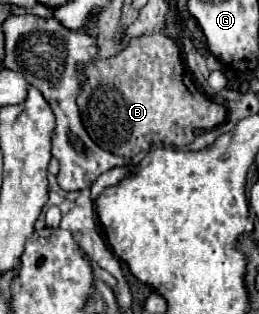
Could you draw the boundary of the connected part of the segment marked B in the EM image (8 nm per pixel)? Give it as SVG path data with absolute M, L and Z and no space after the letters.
M150 34L130 40L130 44L116 56L88 64L84 72L84 86L78 96L82 122L90 138L104 150L126 160L160 146L186 146L194 140L194 130L210 130L226 120L226 108L208 100L198 86L184 74L180 48L166 34Z

